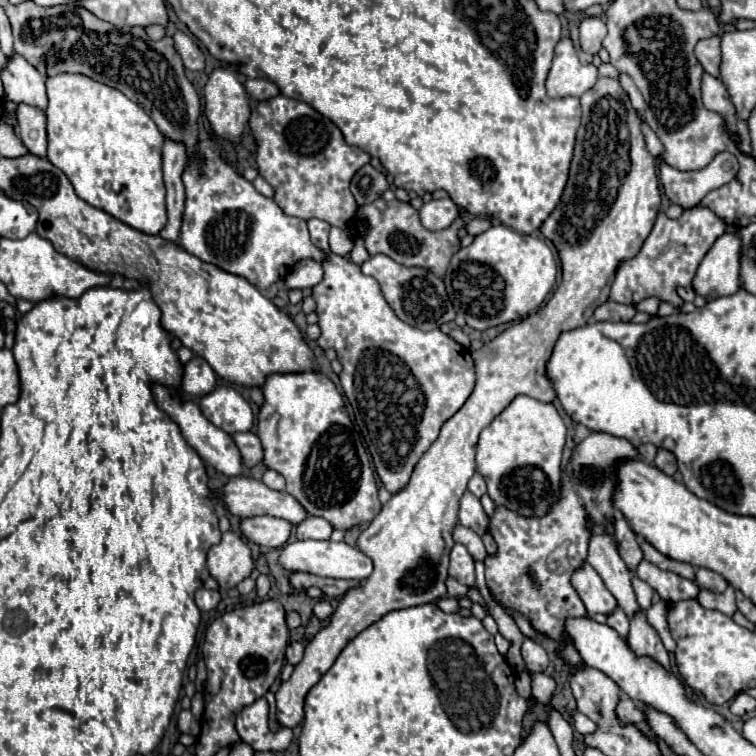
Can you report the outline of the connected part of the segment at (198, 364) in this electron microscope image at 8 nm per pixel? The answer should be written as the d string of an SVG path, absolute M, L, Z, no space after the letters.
M194 356L188 364L184 364L184 376L182 376L182 390L190 396L202 398L208 394L208 390L216 388L216 374L212 366L200 356Z

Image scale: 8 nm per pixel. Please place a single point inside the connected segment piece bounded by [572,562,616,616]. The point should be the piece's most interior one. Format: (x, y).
(590, 588)

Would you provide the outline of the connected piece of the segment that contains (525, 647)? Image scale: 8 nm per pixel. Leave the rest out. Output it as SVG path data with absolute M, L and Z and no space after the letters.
M526 638L524 644L522 644L522 658L526 662L526 668L530 672L544 672L546 666L548 666L548 656L546 656L546 650L536 644L534 640Z

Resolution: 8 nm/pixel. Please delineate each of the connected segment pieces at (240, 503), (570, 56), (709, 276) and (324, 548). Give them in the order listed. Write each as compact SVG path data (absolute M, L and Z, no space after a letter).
M250 476L232 478L222 492L228 510L240 518L266 514L284 518L296 526L310 516L304 506L300 506L300 502L296 502L296 498L292 498L288 492L272 490Z
M562 38L556 46L552 68L546 80L546 90L550 98L562 96L582 96L598 80L598 68L594 64L582 64L574 52L572 40Z
M724 232L708 250L692 282L706 300L730 296L740 290L740 236Z
M298 540L298 542L286 544L280 554L280 564L292 572L308 572L308 574L326 576L326 578L342 578L342 580L358 580L358 582L364 582L374 570L372 560L362 550L346 542L332 542L332 540L322 540L322 542Z

